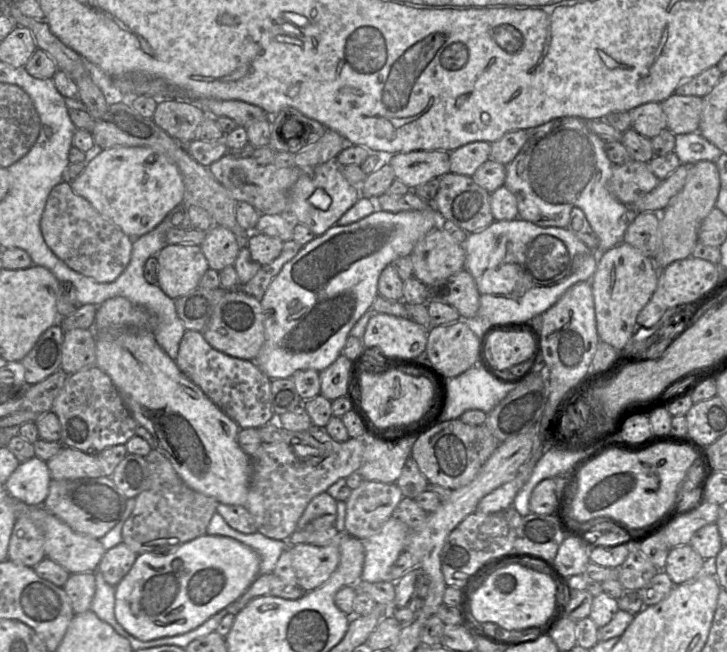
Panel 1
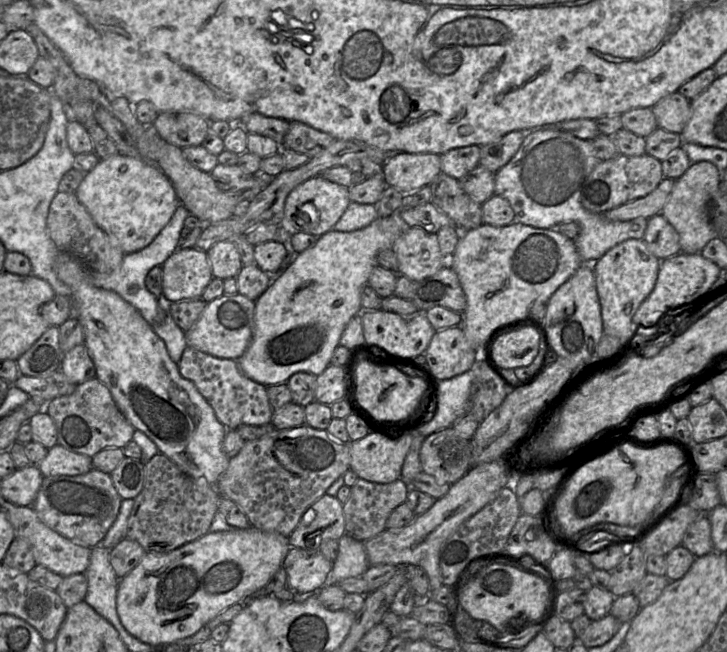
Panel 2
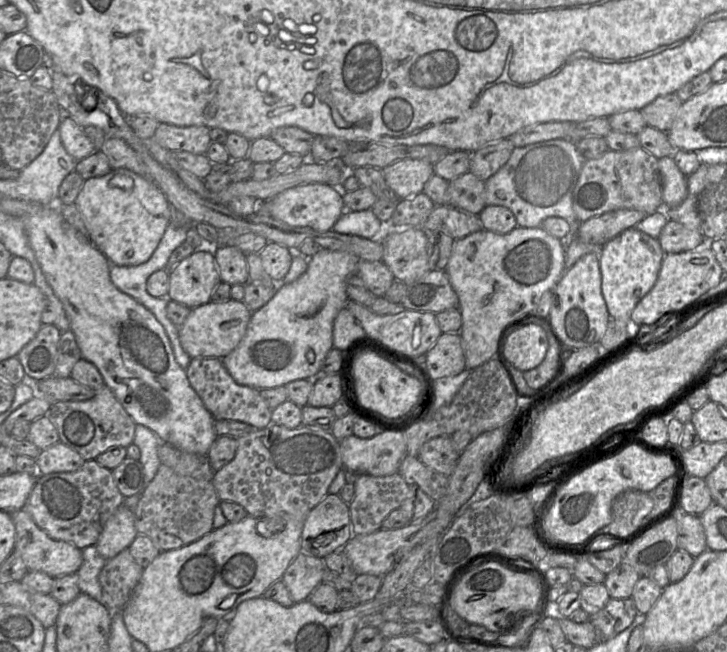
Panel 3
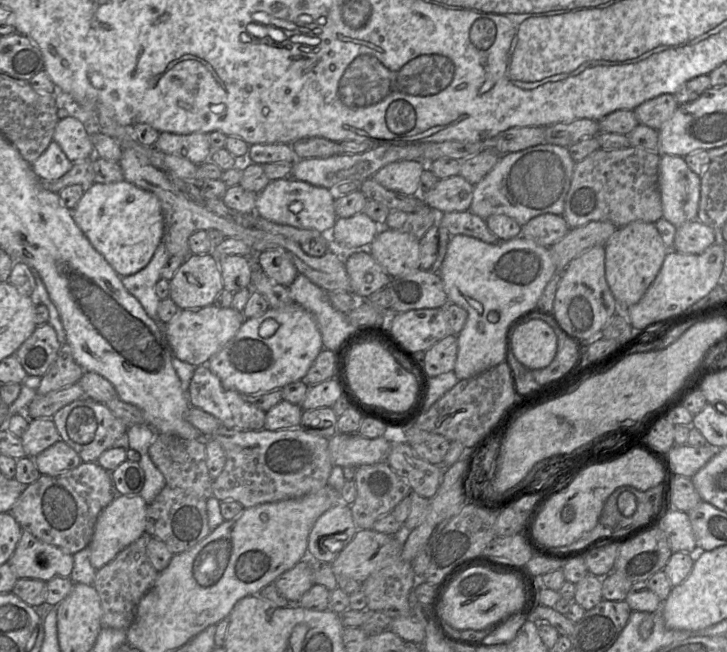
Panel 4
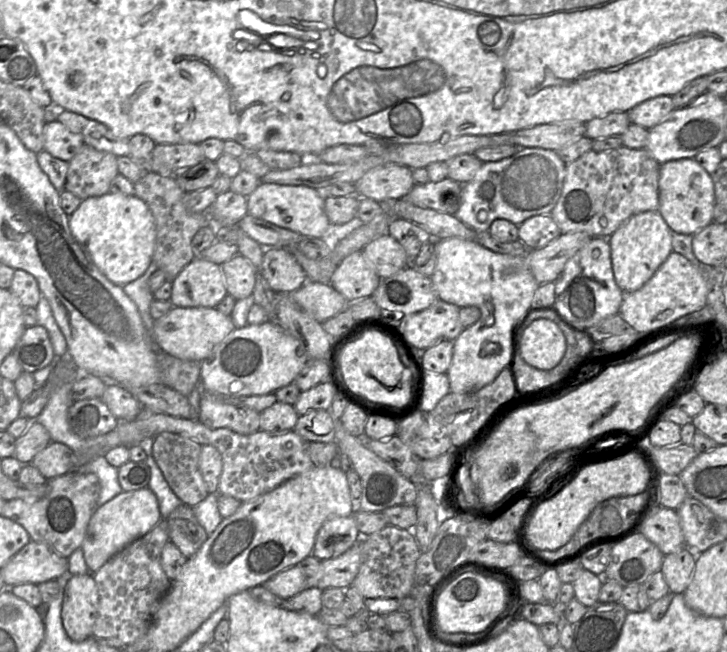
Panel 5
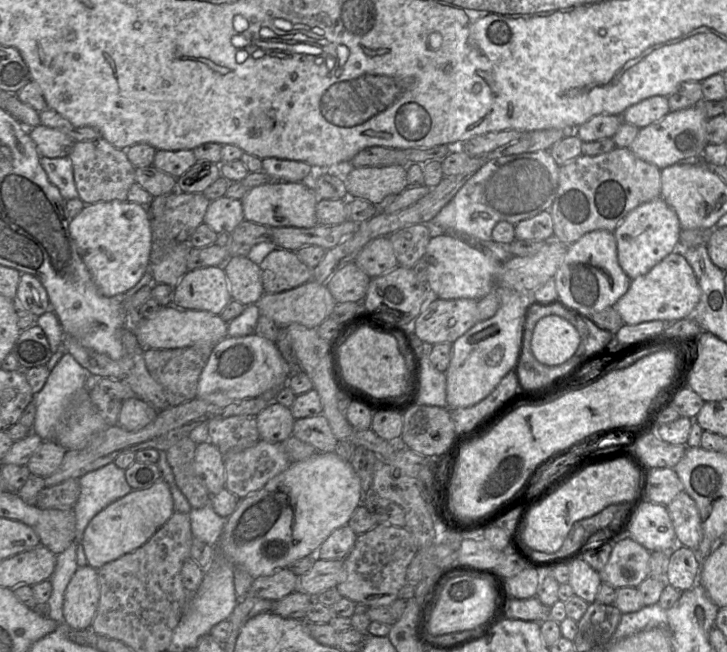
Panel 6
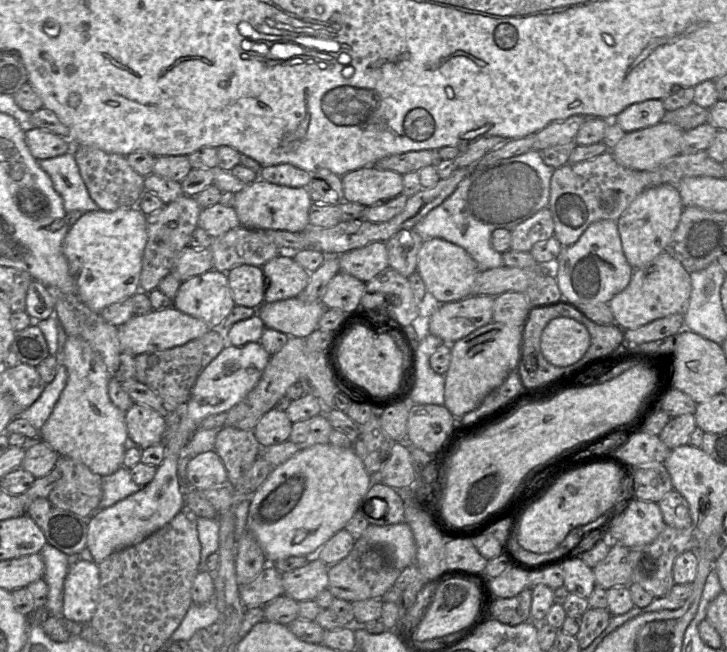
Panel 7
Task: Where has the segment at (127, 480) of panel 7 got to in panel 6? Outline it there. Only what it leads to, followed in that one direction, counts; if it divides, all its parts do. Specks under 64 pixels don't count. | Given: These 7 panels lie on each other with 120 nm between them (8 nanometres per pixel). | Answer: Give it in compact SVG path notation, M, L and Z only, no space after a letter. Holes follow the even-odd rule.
M114 462L91 471L79 479L80 495L73 511L76 517L76 536L74 543L80 543L90 521L104 508L133 491L125 478L125 470Z

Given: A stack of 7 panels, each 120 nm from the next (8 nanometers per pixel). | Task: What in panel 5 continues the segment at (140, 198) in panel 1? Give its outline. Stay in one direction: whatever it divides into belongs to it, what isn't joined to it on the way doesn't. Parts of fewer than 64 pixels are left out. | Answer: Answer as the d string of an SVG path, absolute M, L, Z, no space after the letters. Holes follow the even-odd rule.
M109 192L86 198L69 216L69 227L98 269L116 285L122 287L138 279L152 262L156 223L148 205L136 195Z

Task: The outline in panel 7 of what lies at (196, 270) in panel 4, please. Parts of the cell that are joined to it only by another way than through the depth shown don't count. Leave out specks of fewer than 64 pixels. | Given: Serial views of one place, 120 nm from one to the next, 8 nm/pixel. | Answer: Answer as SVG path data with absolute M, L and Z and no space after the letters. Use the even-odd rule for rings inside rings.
M210 270L182 282L173 307L219 329L236 306L227 273Z

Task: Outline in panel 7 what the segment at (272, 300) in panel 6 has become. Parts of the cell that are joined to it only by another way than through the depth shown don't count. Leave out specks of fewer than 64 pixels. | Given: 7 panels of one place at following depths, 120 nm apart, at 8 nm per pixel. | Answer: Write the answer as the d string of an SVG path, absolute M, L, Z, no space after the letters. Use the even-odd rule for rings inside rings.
M301 297L263 303L257 309L266 328L285 333L289 337L306 339L318 329L327 308L321 301L306 301Z

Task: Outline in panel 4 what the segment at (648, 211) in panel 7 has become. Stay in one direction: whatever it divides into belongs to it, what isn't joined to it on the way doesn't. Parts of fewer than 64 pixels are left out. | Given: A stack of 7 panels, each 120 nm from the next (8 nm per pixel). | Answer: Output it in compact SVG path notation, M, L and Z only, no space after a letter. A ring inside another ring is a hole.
M635 221L618 228L604 245L605 278L620 307L631 307L656 278L668 253L654 223Z

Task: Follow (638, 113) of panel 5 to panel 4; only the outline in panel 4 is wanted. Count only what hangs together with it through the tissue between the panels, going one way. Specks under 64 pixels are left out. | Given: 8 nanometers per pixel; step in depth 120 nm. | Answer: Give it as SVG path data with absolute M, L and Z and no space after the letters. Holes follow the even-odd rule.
M661 94L634 109L637 121L657 131L673 116L678 108L674 95Z

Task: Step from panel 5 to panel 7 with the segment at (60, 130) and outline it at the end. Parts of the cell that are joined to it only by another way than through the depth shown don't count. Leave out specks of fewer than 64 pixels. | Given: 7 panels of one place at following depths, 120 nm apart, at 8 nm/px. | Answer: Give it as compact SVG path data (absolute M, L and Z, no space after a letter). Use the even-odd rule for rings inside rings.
M33 128L25 132L26 144L38 161L63 155L71 150L71 142L49 130Z

